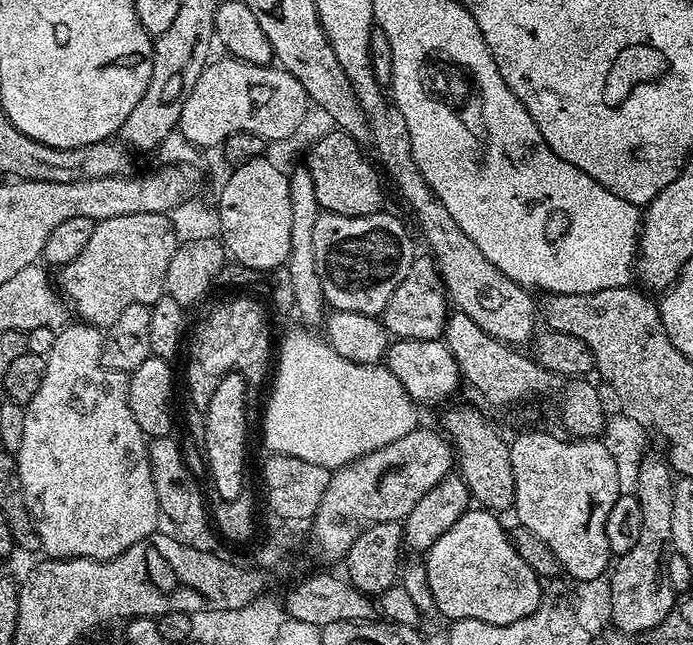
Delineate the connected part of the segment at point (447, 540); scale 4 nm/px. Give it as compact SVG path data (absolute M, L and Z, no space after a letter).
M469 510L428 549L426 567L429 588L440 616L448 616L449 621L513 624L529 616L540 604L541 577L530 570L526 562L522 562L500 520L499 515L487 510Z

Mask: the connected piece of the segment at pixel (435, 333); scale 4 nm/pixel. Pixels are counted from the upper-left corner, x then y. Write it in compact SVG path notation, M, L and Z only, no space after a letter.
M417 255L410 266L410 274L402 278L398 290L390 294L390 302L386 302L382 313L382 323L389 337L397 340L438 340L444 335L444 327L448 325L450 301L444 288L444 280L440 277L440 269L431 255Z

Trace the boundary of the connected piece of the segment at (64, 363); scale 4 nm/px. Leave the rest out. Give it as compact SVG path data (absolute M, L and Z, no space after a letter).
M85 322L77 323L69 323L56 333L54 350L50 350L50 354L44 361L42 386L38 386L38 394L34 394L34 398L24 409L26 427L22 433L22 446L14 455L16 469L24 491L24 505L27 506L28 514L32 517L38 534L42 538L43 551L49 557L58 559L110 560L157 531L159 524L156 523L161 522L162 515L158 498L155 496L154 482L151 481L151 464L148 461L149 441L146 439L144 431L138 426L138 422L134 422L134 414L130 414L128 376L104 365L104 338L101 329Z

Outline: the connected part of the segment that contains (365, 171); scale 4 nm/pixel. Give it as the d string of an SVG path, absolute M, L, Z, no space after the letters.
M331 130L312 148L312 154L306 161L308 173L314 178L314 192L318 194L318 202L325 212L342 214L343 216L369 216L381 211L384 204L384 188L380 185L381 173L377 165L364 157L365 149L355 140L347 136L345 132Z

